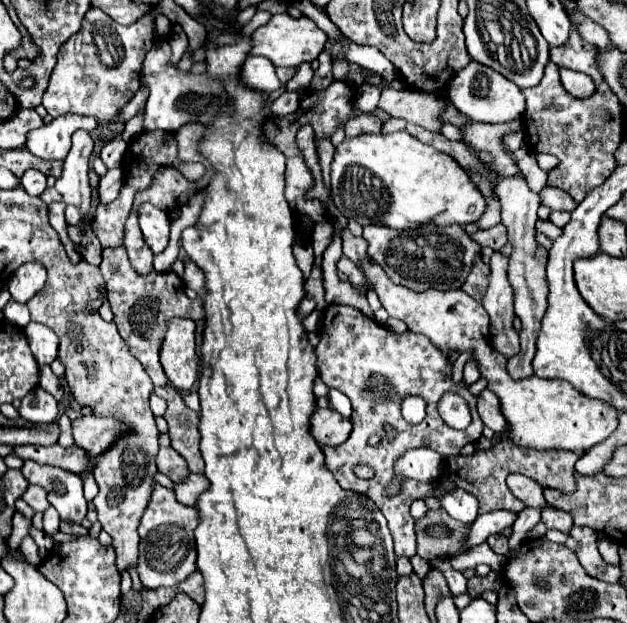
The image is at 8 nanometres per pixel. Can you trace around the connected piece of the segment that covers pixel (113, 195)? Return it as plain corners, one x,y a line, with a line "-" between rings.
109,169
101,181
99,181
99,199
101,203
111,203
119,197
119,191
125,183
125,175
123,175
123,169

